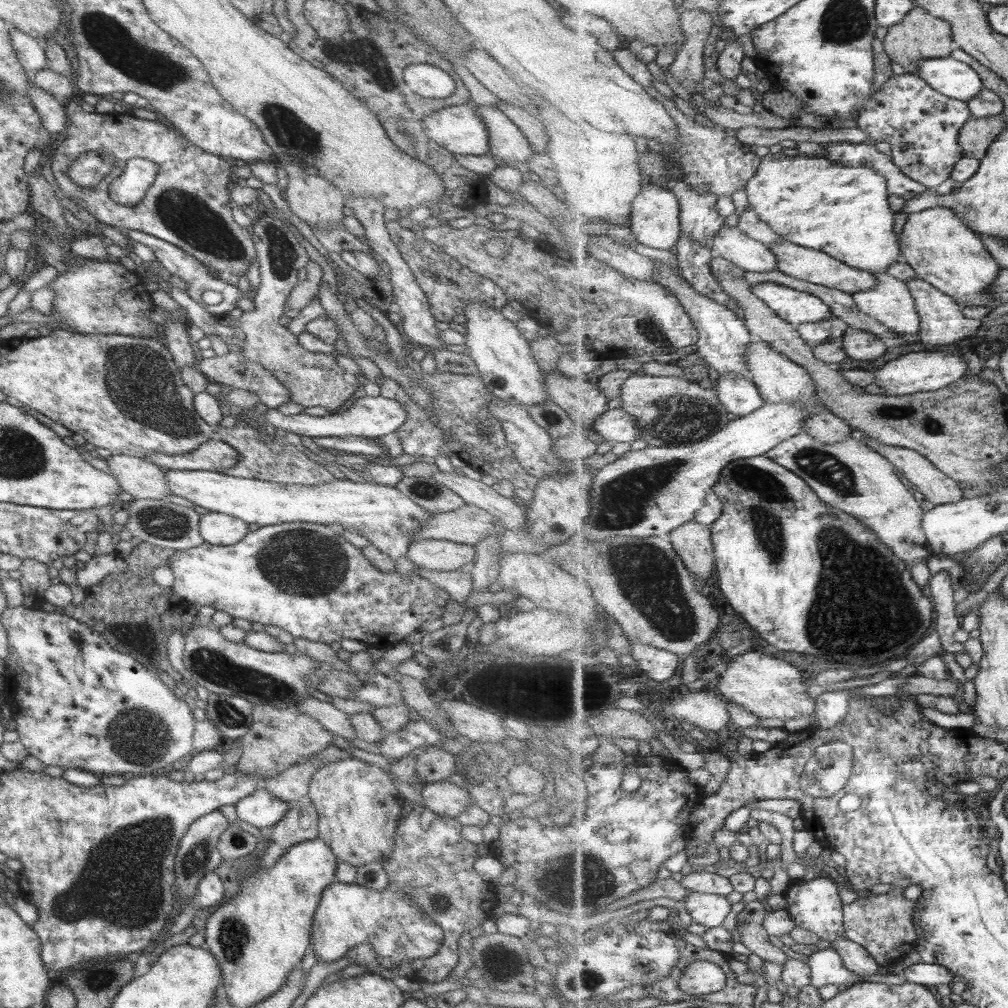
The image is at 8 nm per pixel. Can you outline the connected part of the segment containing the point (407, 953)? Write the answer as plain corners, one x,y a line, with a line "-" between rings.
334,881
327,885
321,893
317,908
311,920
310,946
316,962
333,962
346,956
354,946
367,943
372,946
379,958
380,965
388,969
405,959
427,958
438,951
442,941
442,930
439,925
419,913
408,894
400,894
398,890
371,890
353,883

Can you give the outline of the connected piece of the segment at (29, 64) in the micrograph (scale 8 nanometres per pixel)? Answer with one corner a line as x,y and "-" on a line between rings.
11,27
8,30
11,48
17,62
27,74
40,71
45,66
44,42
41,39
30,37

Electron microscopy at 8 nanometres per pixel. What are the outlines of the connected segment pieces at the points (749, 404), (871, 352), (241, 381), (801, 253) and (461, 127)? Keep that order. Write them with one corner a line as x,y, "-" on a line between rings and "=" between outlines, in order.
725,374
718,376
716,382
718,399
727,410
737,417
744,417
758,411
766,403
757,385
743,374
=
851,327
843,336
842,345
848,357
855,360
877,360
877,358
889,352
887,350
889,344
875,334
=
225,352
225,355
214,355
210,358
198,359
194,370
205,376
208,382
229,386
232,389
248,390
258,396
258,401
265,404
268,409
276,409
290,400
287,389
259,365
245,361
241,352
=
785,239
774,242
769,247
777,257
778,269
793,278
828,286
851,295
867,292
867,290
875,290
874,286
878,285
878,278
871,271
859,270
858,267
849,266
842,259
833,258
826,252
799,246
=
468,102
436,110
422,120
424,135
451,154
473,156
488,154
486,126
483,124
482,119
479,118
479,115
475,114
474,109
474,104

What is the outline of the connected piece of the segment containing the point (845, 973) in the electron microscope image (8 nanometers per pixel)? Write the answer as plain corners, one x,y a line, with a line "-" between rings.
830,946
817,951
808,957
808,963
812,970
811,985
814,987
821,988
827,984
839,984
839,986
846,984
846,986
852,987
862,981
861,975
849,970
835,947

